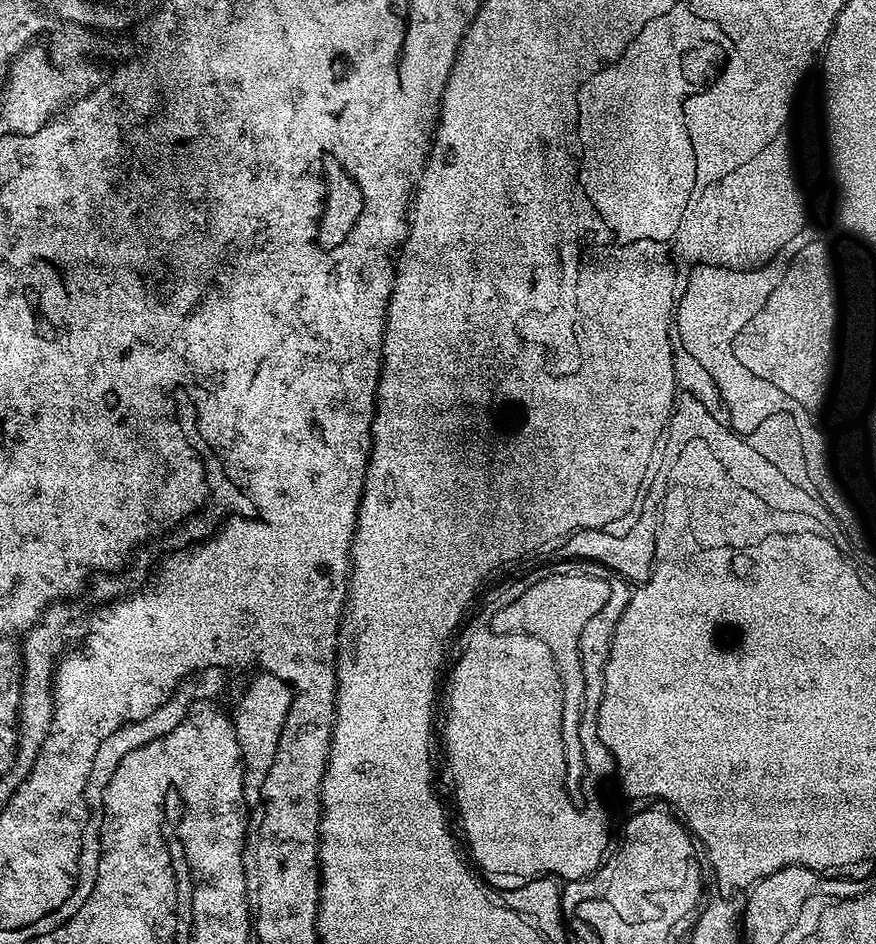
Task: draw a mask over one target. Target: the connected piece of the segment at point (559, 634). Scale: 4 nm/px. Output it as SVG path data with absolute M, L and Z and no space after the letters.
M564 572L561 576L548 576L545 580L540 580L537 584L532 584L524 593L513 596L507 602L501 603L500 609L495 609L491 613L496 620L496 628L500 632L520 632L520 630L530 630L542 634L546 640L550 640L550 646L556 650L556 654L562 658L562 664L566 668L568 676L568 692L566 692L566 748L568 744L568 734L574 734L576 730L576 704L580 704L580 675L582 675L582 666L580 665L580 639L590 621L599 616L602 609L610 598L611 586L607 579L603 580L600 576L583 576L580 572Z

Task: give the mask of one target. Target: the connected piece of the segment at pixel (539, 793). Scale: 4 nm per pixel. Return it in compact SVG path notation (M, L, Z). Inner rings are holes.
M480 632L480 636L466 636L463 641L464 649L460 652L460 657L456 660L456 665L452 668L452 677L448 680L448 709L444 712L444 752L448 755L448 768L452 771L452 778L450 778L450 784L453 788L459 789L460 804L464 809L464 822L465 828L468 828L468 835L472 836L472 846L476 848L476 857L480 856L480 861L476 866L481 870L483 868L492 868L491 877L500 878L501 876L524 876L520 878L536 878L543 876L546 878L556 878L558 873L564 872L561 877L561 881L567 882L569 880L583 880L580 872L585 872L587 876L592 875L588 868L591 868L594 872L596 869L592 866L595 864L598 868L599 864L596 863L596 856L606 856L609 851L609 839L599 834L588 832L589 829L586 826L586 822L583 821L583 817L580 817L579 813L574 812L568 801L564 799L564 787L563 787L563 756L561 756L560 749L560 684L556 684L556 672L552 672L552 660L548 660L548 648L544 648L544 644L536 644L536 640L524 640L524 636L488 636L488 632Z

